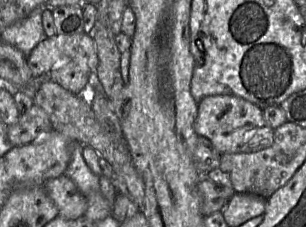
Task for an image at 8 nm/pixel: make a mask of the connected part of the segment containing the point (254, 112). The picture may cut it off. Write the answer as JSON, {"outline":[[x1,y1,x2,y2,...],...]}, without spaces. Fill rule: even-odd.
{"outline":[[206,96,198,102,194,131,210,140,222,154,249,153,269,148,274,141,274,129,263,116,263,110,255,104,234,96]]}

